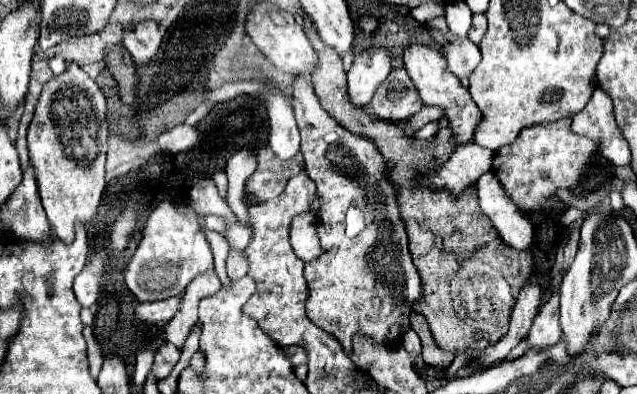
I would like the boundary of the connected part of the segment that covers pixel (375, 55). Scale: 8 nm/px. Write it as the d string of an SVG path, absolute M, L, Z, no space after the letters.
M370 48L358 56L354 56L352 68L348 70L348 94L350 94L350 102L354 102L356 106L364 106L370 104L376 88L386 80L388 72L392 70L392 56L386 48Z

